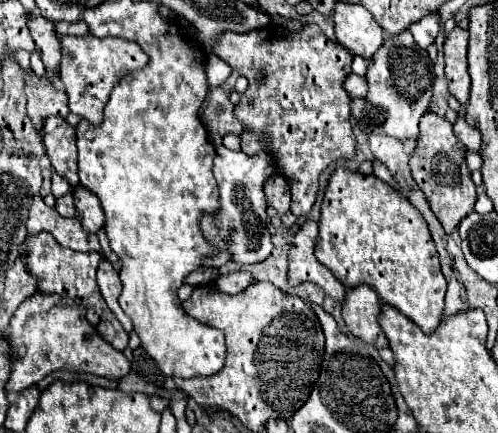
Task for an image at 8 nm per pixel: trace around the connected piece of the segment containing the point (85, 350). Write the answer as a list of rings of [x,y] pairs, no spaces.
[[[34,293],[28,297],[10,319],[8,337],[12,345],[12,373],[6,391],[24,391],[26,387],[40,383],[52,371],[92,373],[106,379],[122,379],[130,371],[126,355],[104,341],[88,323],[86,309],[56,293]]]

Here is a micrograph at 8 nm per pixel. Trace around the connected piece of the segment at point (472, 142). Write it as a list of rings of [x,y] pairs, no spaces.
[[[460,113],[458,121],[454,123],[454,135],[466,145],[468,151],[478,151],[480,149],[480,133],[478,133],[478,129],[466,125],[464,113]]]

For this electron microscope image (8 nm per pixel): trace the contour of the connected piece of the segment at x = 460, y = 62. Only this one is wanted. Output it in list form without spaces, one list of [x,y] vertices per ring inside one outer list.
[[[460,27],[450,31],[444,41],[444,61],[446,61],[446,79],[448,91],[460,101],[464,107],[470,93],[470,75],[466,63],[466,47],[468,47],[468,33]]]

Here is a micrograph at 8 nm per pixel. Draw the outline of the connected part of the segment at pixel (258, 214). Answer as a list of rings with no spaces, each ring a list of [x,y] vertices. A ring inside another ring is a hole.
[[[224,145],[216,149],[214,177],[220,189],[220,213],[218,219],[204,217],[202,231],[220,251],[230,251],[238,263],[258,263],[264,261],[272,251],[270,231],[266,225],[266,201],[264,201],[264,181],[274,173],[272,157],[258,153],[246,157],[240,151],[230,151]]]

